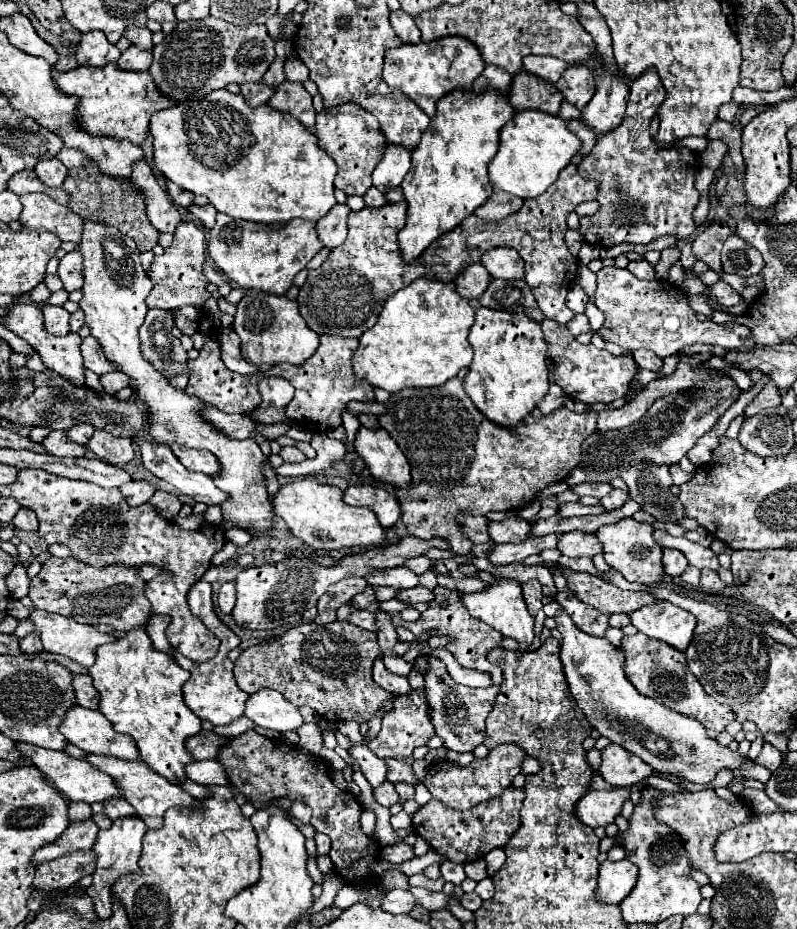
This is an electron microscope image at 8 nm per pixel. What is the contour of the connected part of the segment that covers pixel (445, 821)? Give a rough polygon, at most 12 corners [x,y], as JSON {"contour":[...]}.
{"contour":[[524,789],[470,811],[432,799],[412,827],[464,865],[504,847],[520,827]]}

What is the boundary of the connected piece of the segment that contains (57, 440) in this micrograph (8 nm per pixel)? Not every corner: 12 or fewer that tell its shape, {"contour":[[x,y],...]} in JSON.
{"contour":[[52,431],[42,445],[50,455],[84,457],[86,447]]}

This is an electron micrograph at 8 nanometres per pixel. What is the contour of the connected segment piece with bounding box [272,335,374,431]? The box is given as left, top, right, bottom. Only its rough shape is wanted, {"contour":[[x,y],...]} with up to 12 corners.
{"contour":[[320,335],[302,365],[276,365],[308,431],[340,425],[348,401],[374,401],[352,371],[358,339]]}

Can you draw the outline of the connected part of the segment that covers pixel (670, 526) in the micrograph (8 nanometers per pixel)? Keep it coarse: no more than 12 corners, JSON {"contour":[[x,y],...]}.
{"contour":[[675,523],[652,524],[654,529],[668,531],[675,537],[683,536],[687,532],[685,528]]}

